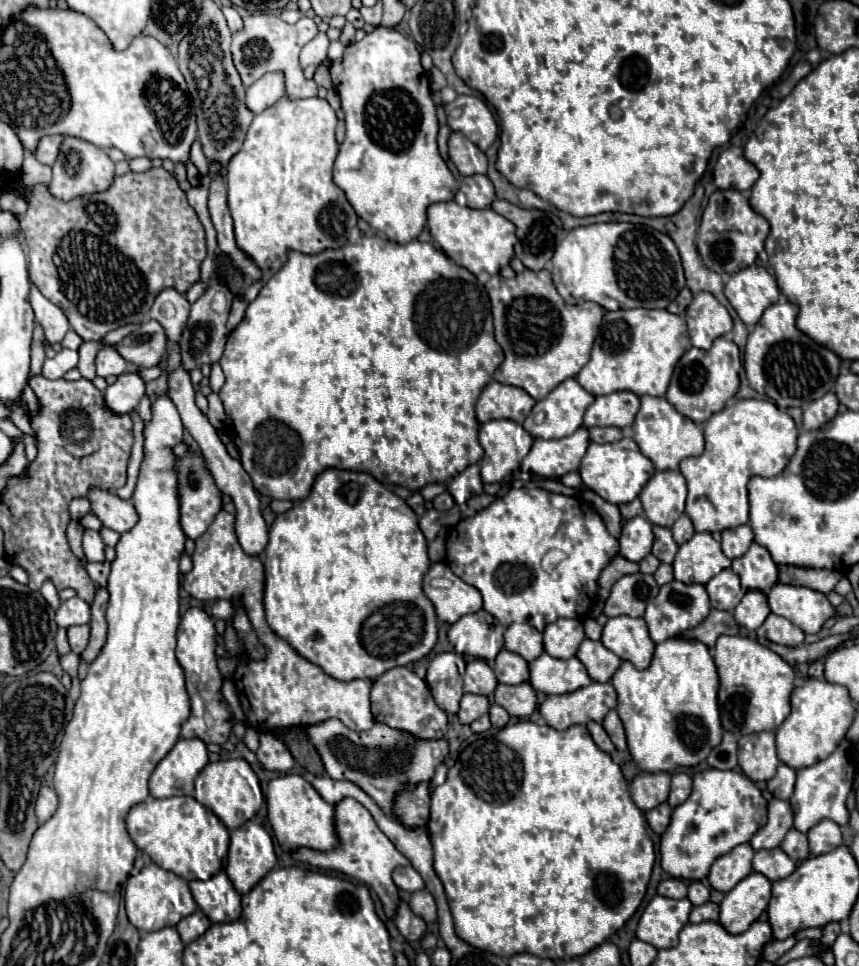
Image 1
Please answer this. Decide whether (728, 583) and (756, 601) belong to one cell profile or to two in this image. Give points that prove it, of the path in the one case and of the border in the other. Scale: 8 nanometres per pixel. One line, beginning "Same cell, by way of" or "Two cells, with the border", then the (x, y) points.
Two cells, with the border (731, 613), (735, 610), (735, 607), (739, 605), (741, 599), (745, 596), (746, 590)

